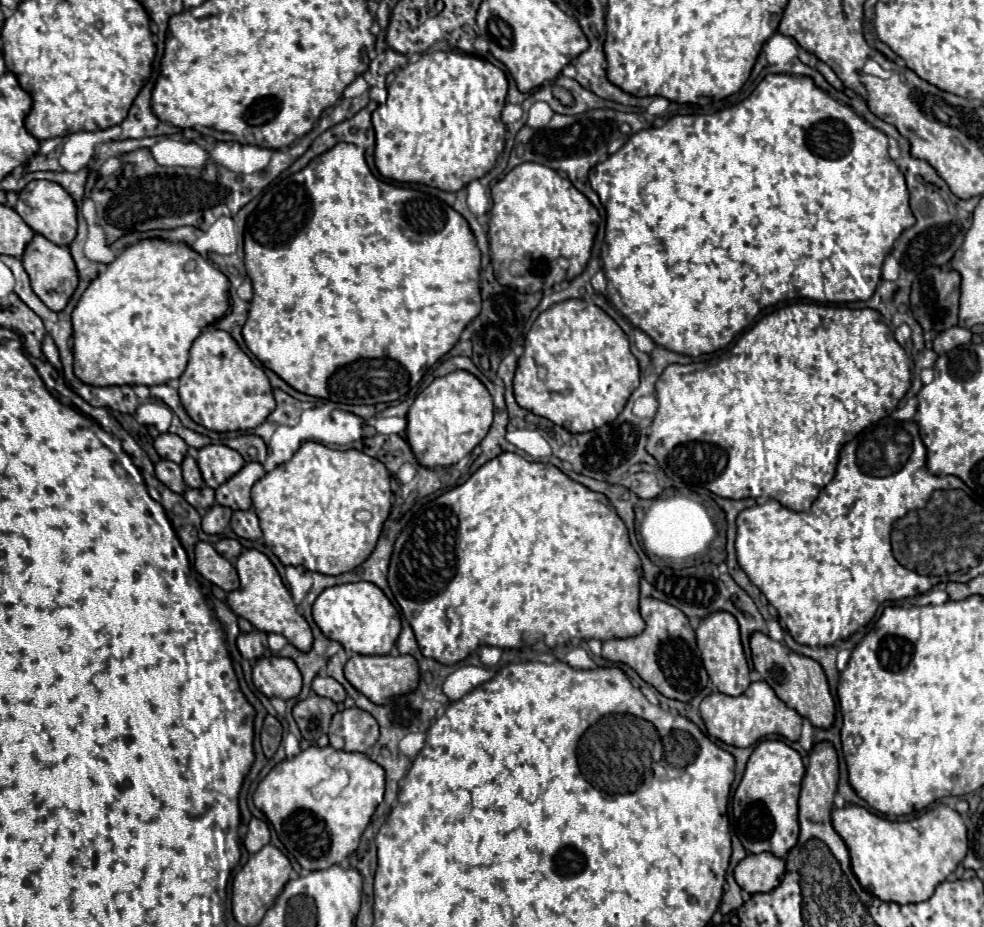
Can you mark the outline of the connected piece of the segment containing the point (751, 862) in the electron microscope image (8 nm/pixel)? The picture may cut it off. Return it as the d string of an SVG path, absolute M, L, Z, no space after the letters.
M768 853L746 855L734 869L736 883L748 893L768 893L784 877L784 859Z

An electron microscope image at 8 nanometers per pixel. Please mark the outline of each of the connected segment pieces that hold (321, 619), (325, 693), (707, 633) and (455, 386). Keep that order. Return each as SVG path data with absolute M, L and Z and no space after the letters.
M368 581L344 583L324 589L312 605L312 615L328 639L338 641L346 651L360 655L386 655L396 645L400 635L400 615L396 607L380 587Z
M316 675L316 679L312 681L312 689L316 691L316 695L320 695L320 697L328 697L328 699L332 699L334 703L342 703L344 699L346 699L346 691L344 691L344 687L336 681L336 679L332 679L332 677L320 677L320 675Z
M714 611L712 615L708 615L708 619L700 619L696 627L696 637L698 637L698 649L702 655L704 669L712 679L712 683L716 685L716 689L734 697L742 695L750 685L750 677L748 677L746 655L740 643L740 629L736 617L728 615L728 611Z
M452 371L434 379L408 409L408 445L424 467L446 467L466 457L492 425L492 397L478 377L468 371Z

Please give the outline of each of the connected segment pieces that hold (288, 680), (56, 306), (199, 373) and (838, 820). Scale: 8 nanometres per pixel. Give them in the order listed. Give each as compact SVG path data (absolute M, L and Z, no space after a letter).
M266 653L254 663L252 681L266 697L290 699L302 689L302 675L296 663L274 653Z
M36 233L32 237L32 241L28 243L28 247L24 249L22 255L22 263L24 269L30 275L32 281L32 289L34 293L46 303L46 307L50 307L52 311L62 311L70 299L70 295L74 293L76 285L78 285L78 275L76 275L76 263L68 251L68 247L60 247L52 241L48 241L44 235Z
M214 327L202 331L194 339L190 361L186 371L180 375L178 393L188 415L196 423L218 433L254 429L276 407L266 373L252 363L252 359L226 331Z
M846 805L842 809L832 811L832 825L836 833L844 839L850 859L852 859L852 869L864 889L868 889L872 895L876 895L882 901L894 901L900 905L906 903L920 903L932 897L934 889L952 875L956 865L964 859L968 851L968 837L966 837L966 825L964 819L960 817L958 811L946 807L946 805L936 805L930 811L924 811L918 815L918 819L908 819L908 821L888 821L878 817L876 813L868 811L866 807L860 805Z

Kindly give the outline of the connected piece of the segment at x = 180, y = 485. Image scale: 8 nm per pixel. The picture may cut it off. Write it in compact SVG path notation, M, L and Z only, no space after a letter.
M160 459L156 465L154 465L154 473L156 477L166 485L170 487L174 493L184 493L186 489L186 483L182 479L182 471L180 471L180 465L168 461L168 459Z

